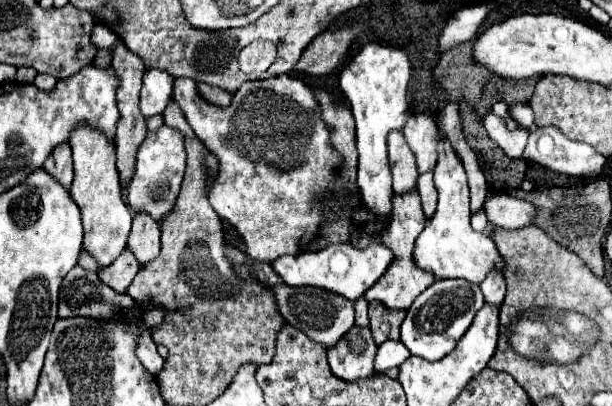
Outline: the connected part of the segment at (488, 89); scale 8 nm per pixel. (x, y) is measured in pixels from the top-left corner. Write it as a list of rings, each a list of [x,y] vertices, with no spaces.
[[[468,41],[468,43],[460,43],[456,47],[450,47],[438,61],[436,69],[434,69],[434,75],[442,75],[440,79],[440,85],[448,91],[448,97],[452,99],[468,99],[468,103],[476,109],[478,115],[486,115],[490,113],[492,105],[496,101],[504,101],[508,105],[512,103],[522,103],[526,97],[530,97],[534,93],[534,85],[536,81],[530,79],[530,81],[524,81],[524,83],[512,83],[508,79],[500,79],[498,75],[486,71],[486,67],[480,67],[480,63],[474,63],[474,57],[472,57],[472,47],[474,47],[474,41]]]

